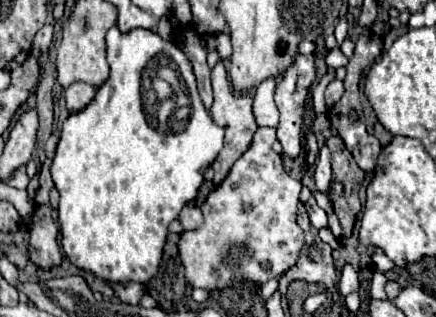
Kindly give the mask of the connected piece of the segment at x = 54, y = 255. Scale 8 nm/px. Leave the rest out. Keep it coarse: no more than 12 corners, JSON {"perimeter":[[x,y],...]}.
{"perimeter":[[57,138],[45,144],[35,196],[29,258],[43,270],[61,262],[59,228],[51,218],[49,164]]}

